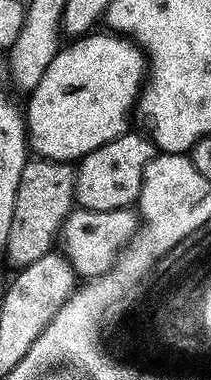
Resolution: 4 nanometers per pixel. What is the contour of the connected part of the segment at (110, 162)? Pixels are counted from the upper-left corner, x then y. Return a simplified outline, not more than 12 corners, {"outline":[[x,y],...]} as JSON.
{"outline":[[126,131],[75,165],[75,201],[91,211],[130,208],[155,155]]}

